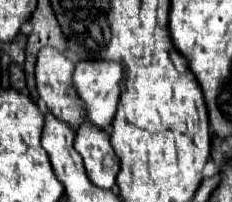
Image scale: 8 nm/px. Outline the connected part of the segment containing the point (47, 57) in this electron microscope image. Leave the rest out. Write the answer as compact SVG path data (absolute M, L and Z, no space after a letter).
M43 48L37 56L35 78L41 100L57 120L77 128L85 120L85 114L77 106L77 90L73 90L71 78L73 70L75 64L55 48Z

